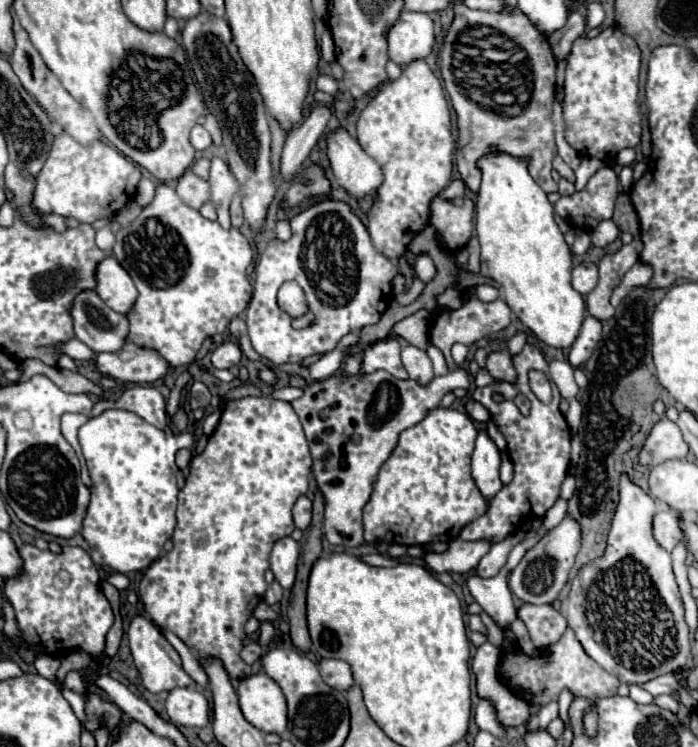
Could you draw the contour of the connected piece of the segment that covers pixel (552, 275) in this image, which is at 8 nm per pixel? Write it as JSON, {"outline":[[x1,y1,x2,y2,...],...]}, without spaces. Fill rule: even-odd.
{"outline":[[490,148,476,162,476,166,482,172,482,182,476,198,476,234,482,248,480,274,492,278,502,288,504,302,520,318,520,322,538,336,538,340,554,348,570,346,580,332,586,306,584,298,570,286,570,248,554,222,554,208,546,192,530,176,528,160,524,158,516,158,506,152,498,152,496,148]]}

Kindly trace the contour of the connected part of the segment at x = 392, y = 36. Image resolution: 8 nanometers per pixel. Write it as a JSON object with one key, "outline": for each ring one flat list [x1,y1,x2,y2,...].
{"outline":[[402,10,398,22,388,30,388,56,406,66,416,58,426,58,434,44,434,24,428,14]]}

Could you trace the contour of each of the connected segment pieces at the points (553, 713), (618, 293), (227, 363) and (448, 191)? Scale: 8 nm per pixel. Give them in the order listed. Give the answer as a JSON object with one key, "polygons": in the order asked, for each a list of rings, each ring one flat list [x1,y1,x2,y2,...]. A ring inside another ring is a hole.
{"polygons":[[[550,702,550,704,542,706,536,716,530,718,530,722,528,722,526,728,528,730,532,730,532,728,546,728,556,716,558,716,558,702]],[[646,262,634,264,634,266,626,272,622,284,612,292,610,304,612,304,612,306,618,306,620,300,632,290,632,286,646,286,646,284,650,284,650,280,652,280,652,266,646,264]],[[224,342,212,352,210,360,212,360,214,368,234,368,234,366,238,366,240,358,242,358,240,346,236,342]],[[454,180,454,182,450,182,440,194,438,194,438,198,442,198,442,200,446,200,446,202,452,202,454,198,458,198,458,196,464,196,464,182,462,180]]]}

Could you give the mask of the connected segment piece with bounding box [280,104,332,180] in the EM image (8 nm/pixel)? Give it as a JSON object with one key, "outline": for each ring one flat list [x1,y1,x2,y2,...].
{"outline":[[318,104,304,122,292,130,286,138,284,150,282,150,282,162,280,162,280,174,284,180,292,180,300,164,310,156,312,148,316,146,318,138,324,134,328,120,330,120,330,108,324,104]]}

